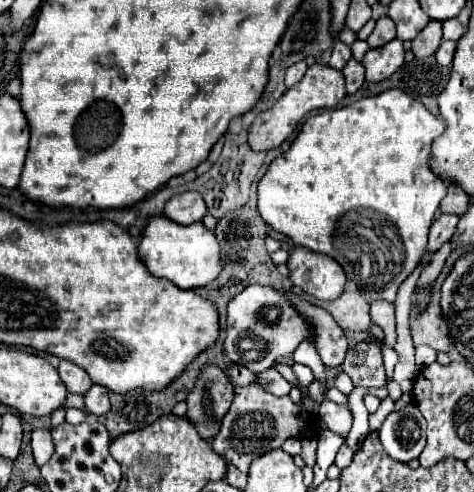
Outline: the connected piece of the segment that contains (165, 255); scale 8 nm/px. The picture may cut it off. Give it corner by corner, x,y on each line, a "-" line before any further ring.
164,216
148,220
140,240
140,256
146,262
150,274
166,278
182,290
196,290
212,284
220,276
224,266
220,244
212,230
208,230
202,222
178,226

